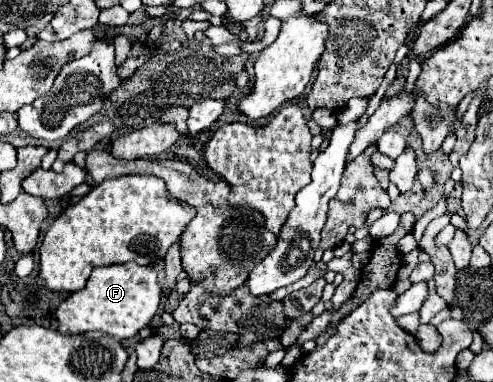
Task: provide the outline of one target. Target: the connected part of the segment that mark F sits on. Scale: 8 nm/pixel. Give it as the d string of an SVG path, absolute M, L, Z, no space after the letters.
M124 262L124 264L112 264L112 266L100 266L92 272L88 284L84 290L78 290L70 294L56 310L56 318L60 326L68 330L68 334L84 334L88 330L102 330L118 340L122 338L134 338L156 314L158 304L162 296L162 286L158 282L158 274L150 266L140 266L136 262Z

